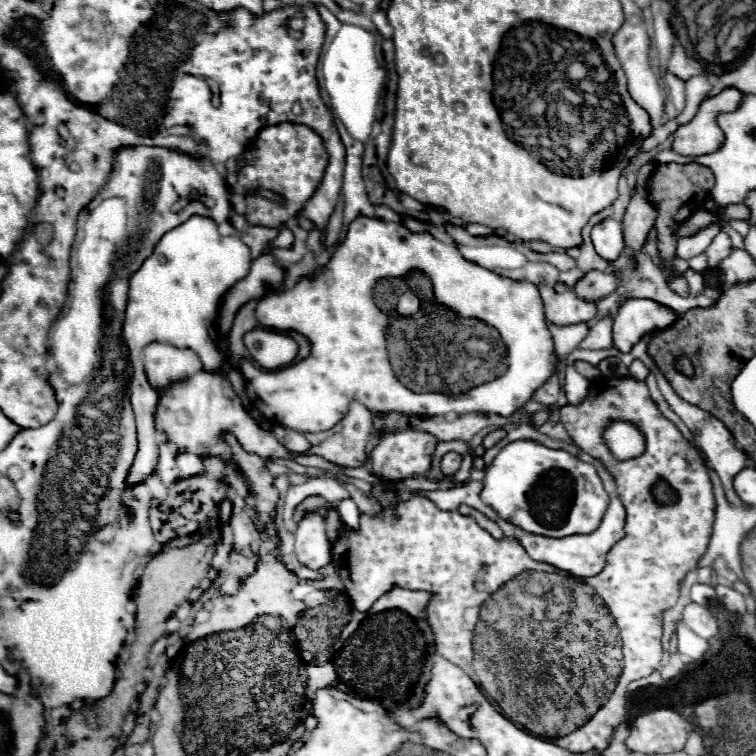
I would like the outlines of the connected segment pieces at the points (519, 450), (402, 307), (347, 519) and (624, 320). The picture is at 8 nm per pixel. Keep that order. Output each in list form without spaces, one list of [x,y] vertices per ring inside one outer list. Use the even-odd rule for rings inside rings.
[[[518,440],[500,450],[486,470],[482,500],[508,522],[550,538],[590,534],[600,524],[610,502],[592,464],[536,440]]]
[[[406,292],[406,294],[400,296],[398,306],[396,306],[396,316],[412,316],[418,310],[420,310],[420,300],[414,294]]]
[[[342,500],[338,504],[338,512],[342,516],[342,522],[348,530],[358,530],[358,524],[360,524],[360,514],[358,514],[358,508],[354,504],[354,500]]]
[[[628,298],[614,318],[614,348],[630,352],[644,334],[660,332],[676,320],[676,312],[650,298]]]

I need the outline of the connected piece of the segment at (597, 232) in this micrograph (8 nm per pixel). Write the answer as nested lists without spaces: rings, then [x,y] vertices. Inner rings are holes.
[[[606,218],[592,228],[592,242],[596,252],[606,260],[616,260],[624,250],[624,230],[622,222]]]

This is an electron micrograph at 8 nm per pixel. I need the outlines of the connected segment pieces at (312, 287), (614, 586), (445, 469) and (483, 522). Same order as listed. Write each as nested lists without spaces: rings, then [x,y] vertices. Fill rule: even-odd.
[[[356,218],[356,222],[350,224],[346,240],[338,246],[338,250],[332,254],[330,262],[326,264],[326,270],[318,274],[318,278],[300,280],[292,290],[280,288],[278,292],[268,292],[256,308],[256,320],[264,328],[272,328],[278,332],[300,332],[310,338],[312,352],[306,360],[300,360],[298,364],[290,364],[280,370],[266,370],[258,366],[252,360],[242,358],[240,360],[240,372],[246,382],[246,394],[252,402],[252,406],[270,422],[280,424],[298,432],[322,432],[330,430],[336,422],[344,418],[348,412],[350,400],[358,400],[364,406],[368,406],[374,414],[388,414],[388,412],[404,412],[404,414],[420,414],[420,416],[446,416],[450,412],[456,414],[468,414],[468,412],[482,412],[482,414],[500,414],[510,416],[512,412],[520,410],[534,390],[546,382],[546,378],[552,374],[556,362],[554,362],[554,344],[552,336],[548,332],[546,320],[544,320],[544,302],[532,282],[526,280],[512,280],[506,276],[500,276],[488,268],[482,268],[470,260],[466,260],[456,244],[444,244],[436,240],[428,232],[412,232],[404,224],[396,222],[384,222],[380,218]],[[410,270],[420,270],[430,276],[434,284],[434,296],[440,306],[452,308],[464,318],[476,316],[478,320],[494,326],[508,350],[508,370],[486,384],[474,386],[466,394],[450,396],[442,392],[426,392],[416,394],[410,392],[406,386],[400,384],[398,376],[392,370],[388,350],[386,350],[386,326],[392,320],[392,314],[382,312],[374,300],[372,290],[374,284],[382,276],[406,276]]]
[[[624,376],[624,378],[598,378],[590,384],[590,394],[586,396],[586,400],[580,406],[560,406],[560,422],[564,424],[566,432],[570,434],[572,442],[584,450],[586,454],[590,454],[592,458],[600,460],[606,470],[614,476],[616,480],[616,488],[618,488],[618,496],[626,508],[626,536],[616,542],[616,546],[612,546],[612,550],[608,552],[608,560],[606,566],[600,574],[588,578],[588,586],[592,586],[596,590],[596,594],[606,602],[606,606],[610,608],[616,626],[620,628],[620,638],[622,638],[622,650],[624,650],[624,670],[622,676],[616,684],[616,690],[612,692],[612,696],[608,698],[608,702],[580,728],[576,728],[572,734],[558,738],[558,744],[570,752],[588,752],[588,750],[598,750],[602,752],[610,740],[614,730],[622,724],[624,716],[626,716],[626,688],[632,680],[642,678],[652,674],[662,660],[662,612],[672,608],[678,600],[678,586],[682,582],[682,578],[698,566],[698,560],[702,558],[702,554],[706,552],[710,534],[712,534],[712,522],[714,522],[714,496],[712,496],[712,482],[708,476],[708,468],[700,456],[700,452],[680,434],[680,430],[666,420],[658,406],[654,404],[654,400],[648,394],[648,386],[646,382],[638,382],[632,376]],[[610,418],[624,418],[634,422],[646,436],[646,452],[634,460],[624,460],[618,462],[608,446],[602,440],[602,430],[608,424]],[[656,478],[664,478],[670,482],[670,486],[678,492],[678,502],[674,506],[658,506],[654,496],[652,496],[652,484],[656,482]]]
[[[448,452],[448,454],[442,458],[442,462],[440,462],[442,474],[444,474],[444,476],[454,476],[454,474],[460,470],[460,462],[462,462],[460,454]]]
[[[462,506],[460,508],[460,512],[462,514],[468,514],[468,516],[472,516],[484,530],[488,530],[496,540],[500,540],[504,534],[502,534],[502,530],[500,530],[500,526],[494,522],[494,520],[490,520],[488,516],[484,516],[482,512],[478,512],[478,510],[474,510],[474,508],[470,508],[470,506]]]

